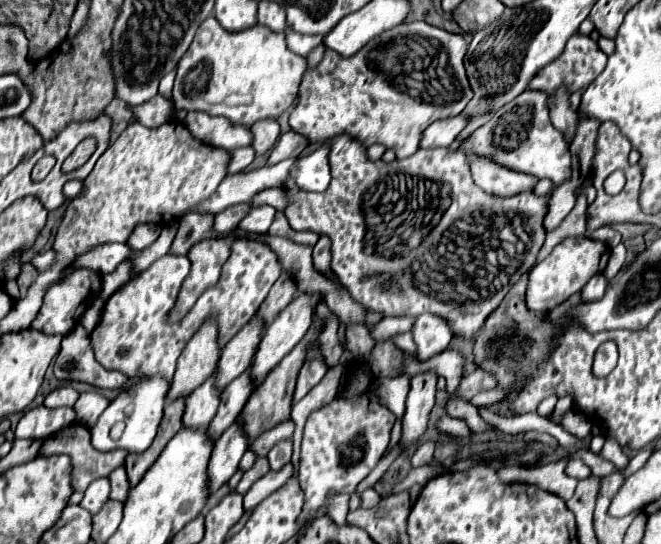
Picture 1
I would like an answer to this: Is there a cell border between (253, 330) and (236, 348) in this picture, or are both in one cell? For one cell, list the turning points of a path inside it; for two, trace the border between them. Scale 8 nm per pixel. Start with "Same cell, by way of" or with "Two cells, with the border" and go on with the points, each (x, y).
Same cell, by way of (246, 340)

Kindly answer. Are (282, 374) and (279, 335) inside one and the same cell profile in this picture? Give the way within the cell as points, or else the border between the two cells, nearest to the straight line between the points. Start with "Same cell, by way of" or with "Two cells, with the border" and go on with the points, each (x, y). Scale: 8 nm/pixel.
Two cells, with the border (254, 388), (262, 384), (264, 378), (266, 378), (266, 376), (304, 339), (304, 336), (306, 336), (308, 330), (313, 326), (313, 323), (315, 321)

